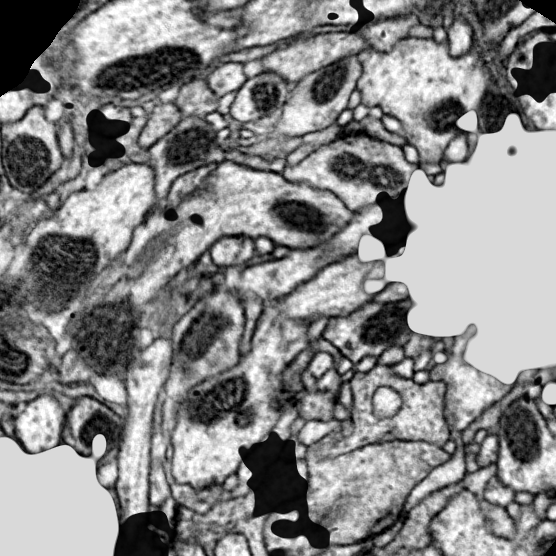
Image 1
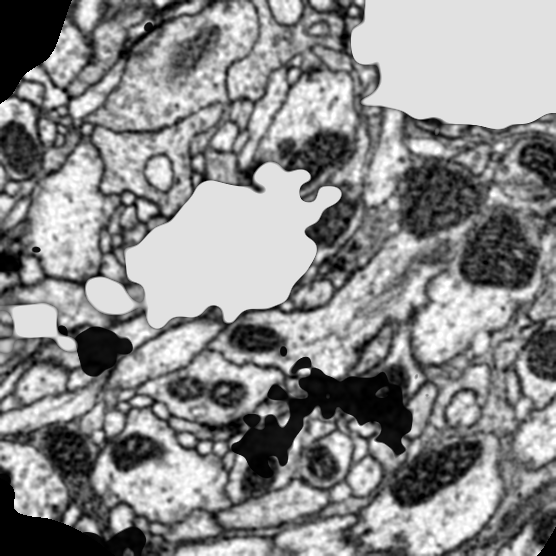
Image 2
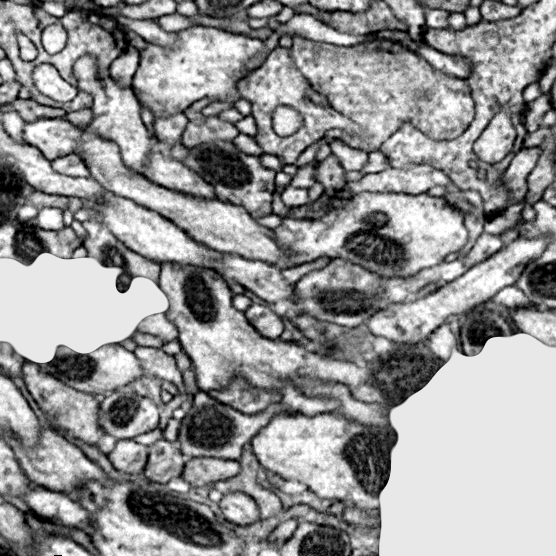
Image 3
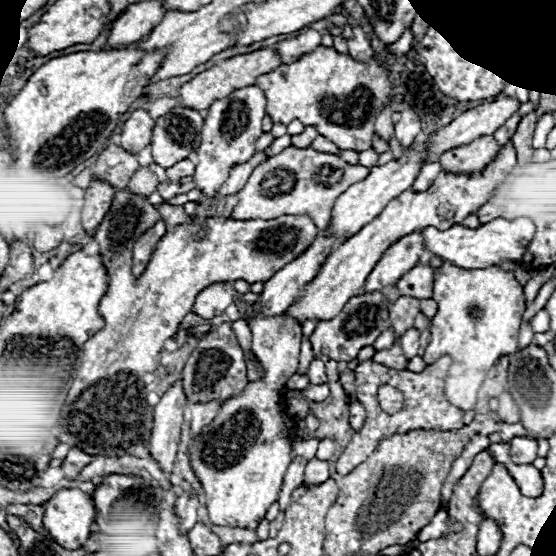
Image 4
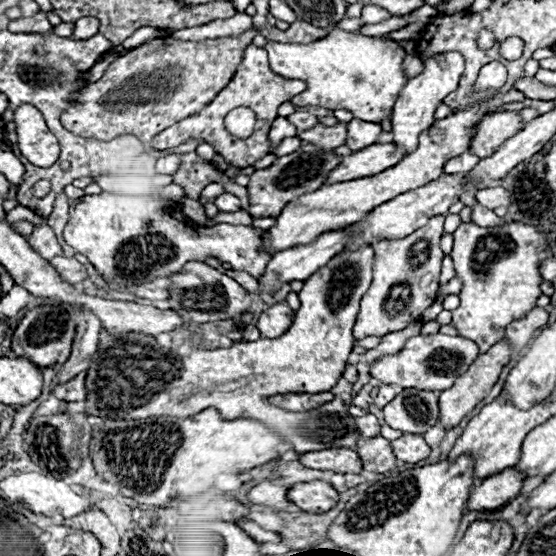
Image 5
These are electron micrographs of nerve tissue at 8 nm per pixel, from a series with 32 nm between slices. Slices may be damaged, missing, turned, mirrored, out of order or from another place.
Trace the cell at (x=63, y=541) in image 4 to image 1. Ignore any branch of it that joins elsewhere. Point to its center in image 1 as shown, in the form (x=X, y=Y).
(x=39, y=429)

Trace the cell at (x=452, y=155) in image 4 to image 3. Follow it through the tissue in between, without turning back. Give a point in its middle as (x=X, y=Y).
(x=56, y=138)

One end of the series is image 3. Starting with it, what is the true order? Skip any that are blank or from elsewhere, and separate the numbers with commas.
3, 1, 2, 5, 4

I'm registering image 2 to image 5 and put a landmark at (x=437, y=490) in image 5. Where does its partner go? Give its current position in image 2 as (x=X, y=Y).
(x=388, y=520)

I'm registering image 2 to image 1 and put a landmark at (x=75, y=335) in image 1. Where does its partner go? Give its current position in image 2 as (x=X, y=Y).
(x=474, y=190)

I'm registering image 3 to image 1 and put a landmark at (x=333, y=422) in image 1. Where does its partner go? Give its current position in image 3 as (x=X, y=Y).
(x=334, y=150)

